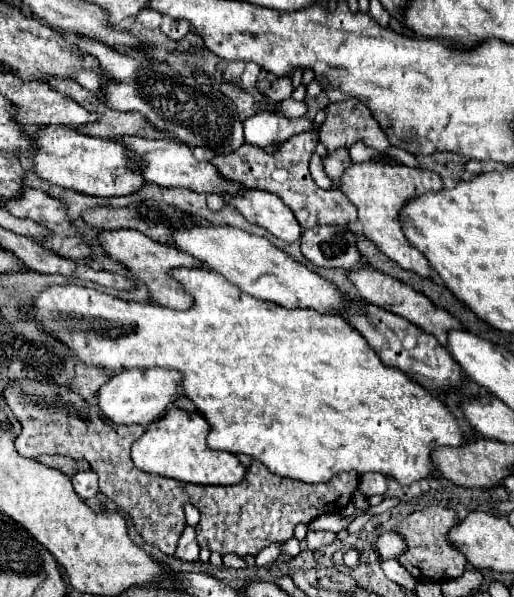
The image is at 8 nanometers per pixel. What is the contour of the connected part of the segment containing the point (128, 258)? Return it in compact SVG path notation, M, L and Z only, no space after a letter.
M103 230L99 234L99 240L101 240L105 252L113 260L127 266L127 270L131 274L139 276L147 284L153 302L157 302L161 306L169 306L173 310L185 310L185 308L193 306L193 296L189 296L181 288L181 284L171 276L173 268L181 268L181 266L183 268L201 268L201 264L197 264L197 260L193 260L193 256L185 256L185 252L177 252L177 248L173 248L173 246L159 244L137 230Z

